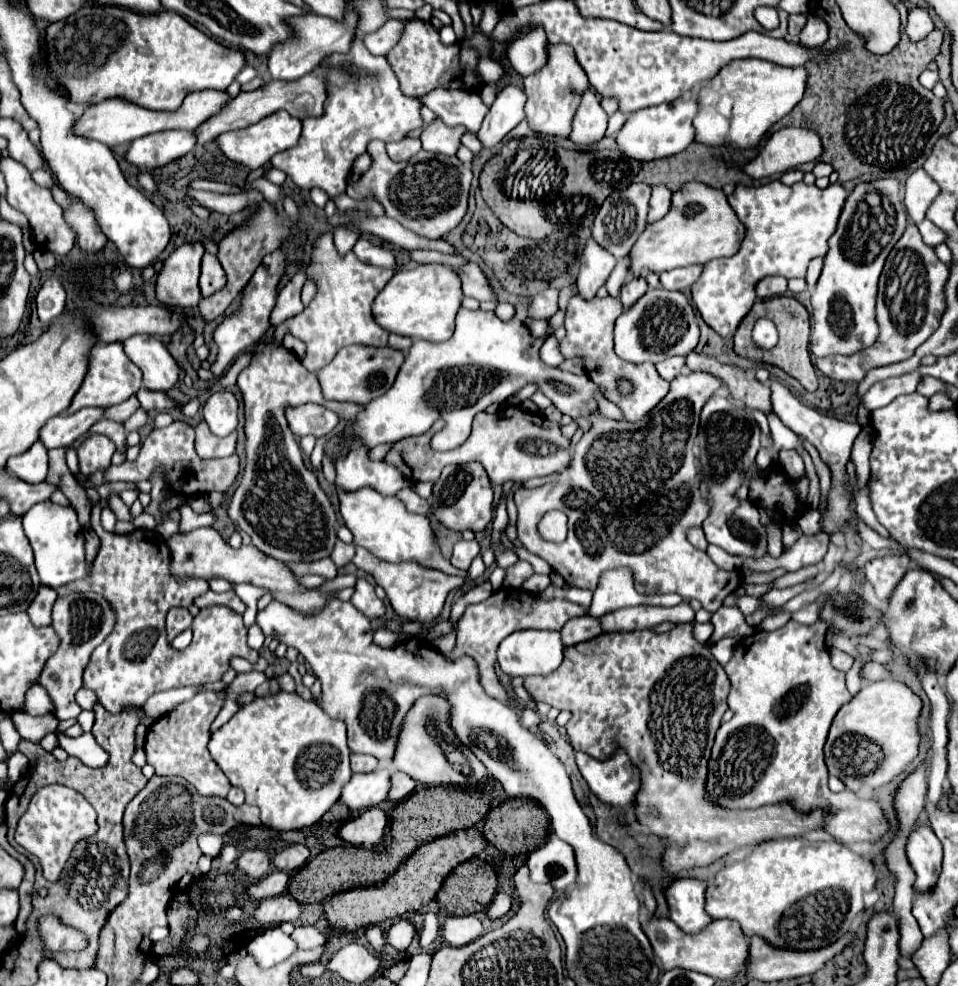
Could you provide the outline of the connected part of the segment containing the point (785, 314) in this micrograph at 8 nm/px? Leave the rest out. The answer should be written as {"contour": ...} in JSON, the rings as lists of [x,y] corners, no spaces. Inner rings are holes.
{"contour":[[[774,296],[774,298],[768,298],[768,300],[756,300],[756,304],[752,306],[752,310],[744,316],[744,320],[740,322],[740,326],[736,328],[736,334],[734,334],[734,350],[738,356],[742,358],[752,358],[752,360],[758,360],[758,362],[768,362],[768,364],[774,364],[778,368],[782,368],[786,374],[790,374],[792,378],[800,380],[800,384],[808,390],[808,392],[814,392],[818,388],[818,378],[816,378],[816,372],[814,372],[814,366],[810,362],[810,352],[808,352],[808,346],[810,346],[810,314],[806,310],[806,306],[802,302],[798,302],[794,296]],[[758,318],[768,318],[776,324],[778,328],[778,344],[770,350],[764,350],[760,348],[754,340],[752,340],[752,328],[754,328],[754,322]]]}

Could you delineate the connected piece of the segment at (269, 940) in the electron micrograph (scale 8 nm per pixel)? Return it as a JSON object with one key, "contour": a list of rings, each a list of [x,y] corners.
{"contour":[[[268,928],[268,930],[260,932],[248,944],[248,952],[264,968],[270,968],[270,966],[276,966],[276,964],[288,960],[296,950],[298,950],[298,944],[294,942],[294,938],[286,932],[282,932],[280,928]]]}

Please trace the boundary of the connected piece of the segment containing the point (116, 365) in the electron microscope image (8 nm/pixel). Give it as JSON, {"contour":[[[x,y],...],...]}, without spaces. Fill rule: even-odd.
{"contour":[[[112,342],[112,344],[106,344],[106,346],[96,346],[96,348],[92,348],[92,362],[88,366],[84,386],[80,386],[80,390],[76,392],[76,398],[72,400],[68,414],[78,412],[80,408],[86,408],[86,406],[110,408],[114,404],[120,404],[124,400],[128,400],[132,394],[136,394],[136,384],[140,384],[140,382],[142,382],[140,370],[126,356],[122,343]]]}

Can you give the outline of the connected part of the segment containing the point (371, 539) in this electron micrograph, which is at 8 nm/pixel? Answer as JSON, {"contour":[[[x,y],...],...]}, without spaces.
{"contour":[[[366,486],[354,492],[344,492],[338,488],[338,498],[340,498],[340,514],[348,526],[348,530],[354,534],[352,544],[336,544],[332,552],[332,562],[336,568],[344,568],[352,562],[356,548],[363,547],[381,560],[388,562],[404,562],[408,560],[418,560],[430,568],[438,568],[449,575],[467,577],[467,572],[452,568],[450,562],[444,562],[438,546],[434,544],[432,538],[432,528],[428,516],[418,516],[406,510],[406,506],[396,498],[396,496],[382,496],[374,488]]]}

